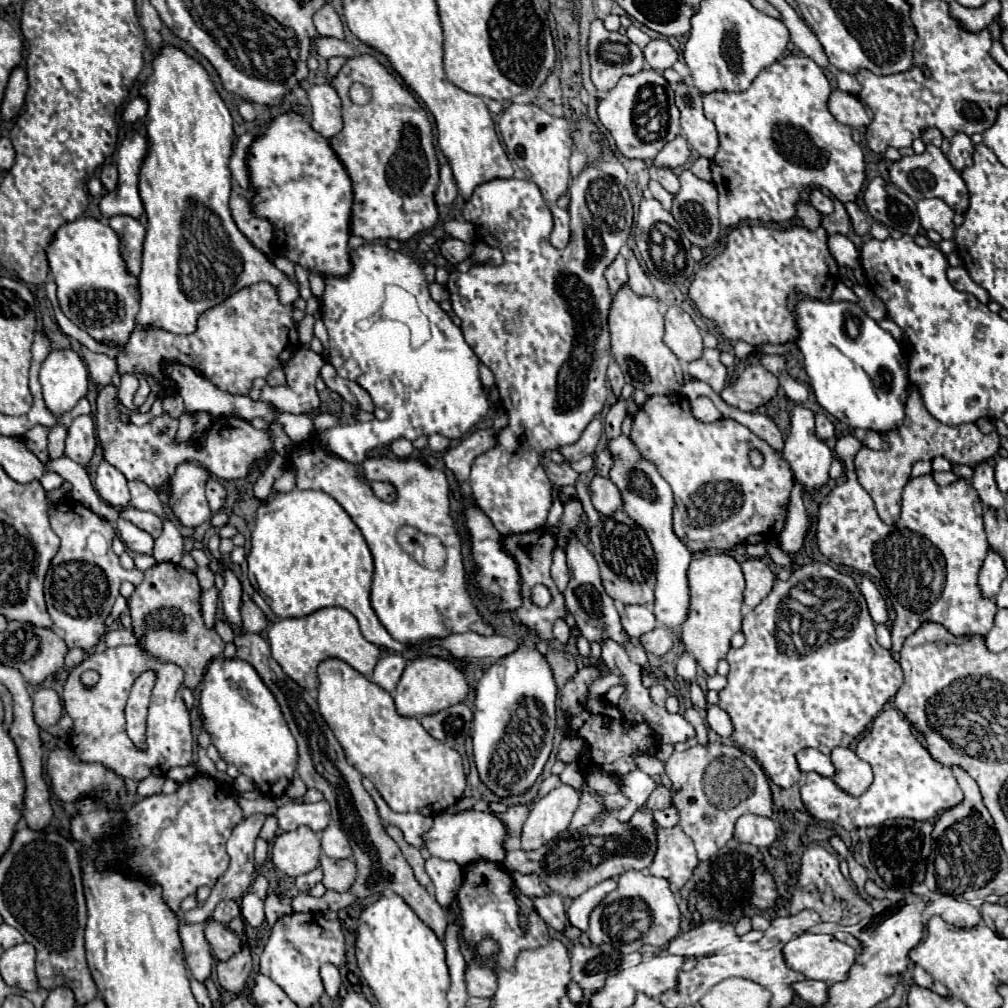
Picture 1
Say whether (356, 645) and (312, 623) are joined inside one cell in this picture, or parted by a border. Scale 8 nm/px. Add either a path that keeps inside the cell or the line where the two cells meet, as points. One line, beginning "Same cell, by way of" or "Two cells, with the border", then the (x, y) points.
Same cell, by way of (336, 647), (312, 632)

